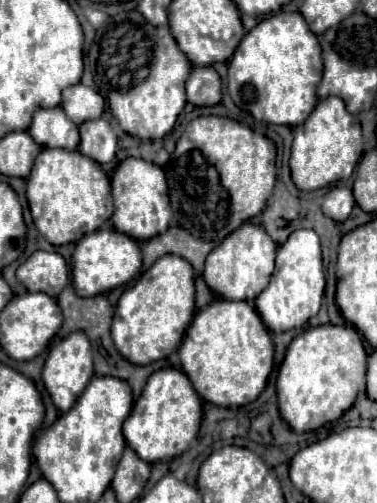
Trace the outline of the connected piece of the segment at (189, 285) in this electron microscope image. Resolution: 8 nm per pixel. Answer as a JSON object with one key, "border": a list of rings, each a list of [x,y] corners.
{"border":[[[175,254],[161,256],[135,286],[127,288],[115,308],[111,336],[119,354],[135,366],[145,366],[173,354],[195,314],[195,284],[191,264]]]}

